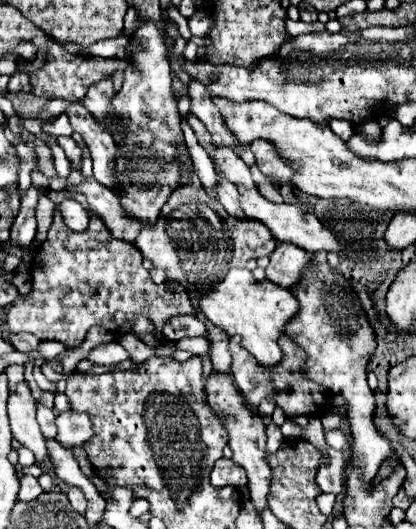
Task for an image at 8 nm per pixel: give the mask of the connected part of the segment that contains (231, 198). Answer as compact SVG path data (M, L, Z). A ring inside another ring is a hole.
M217 178L215 192L219 196L219 202L227 210L227 214L231 214L231 216L243 216L243 210L239 206L239 192L237 192L235 184L231 184L225 178Z

